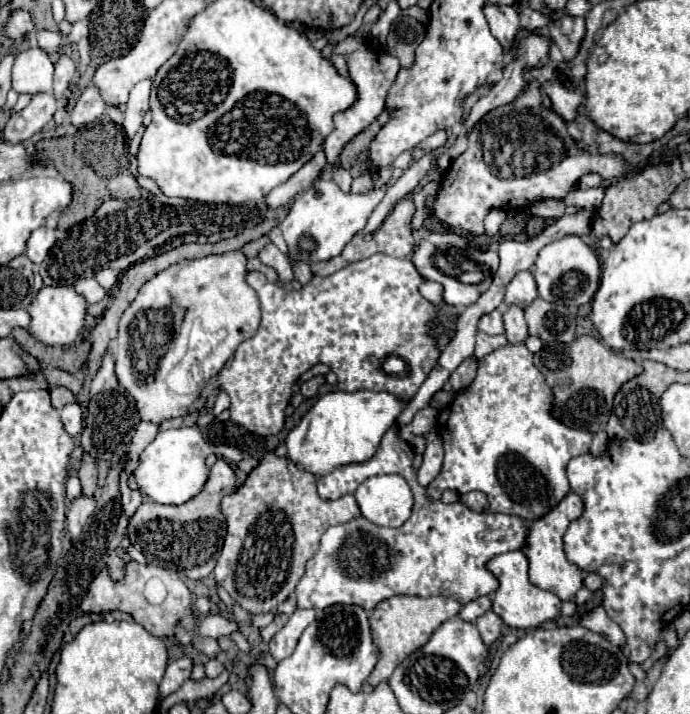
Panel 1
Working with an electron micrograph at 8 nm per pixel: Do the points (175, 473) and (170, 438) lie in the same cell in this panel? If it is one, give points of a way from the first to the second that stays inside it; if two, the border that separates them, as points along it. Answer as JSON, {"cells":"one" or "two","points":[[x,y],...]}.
{"cells":"one","points":[[171,452]]}

